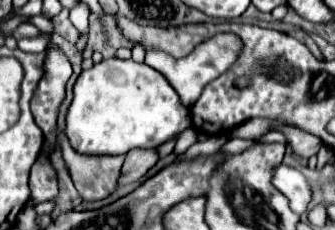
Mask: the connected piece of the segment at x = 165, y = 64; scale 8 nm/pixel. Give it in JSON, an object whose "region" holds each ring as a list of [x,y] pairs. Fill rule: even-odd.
{"region":[[[147,49],[145,63],[167,77],[167,81],[179,93],[185,107],[191,107],[201,95],[203,87],[233,65],[233,63],[219,63],[217,69],[213,67],[213,75],[207,75],[209,63],[199,61],[199,49],[195,49],[185,59],[175,59],[161,49]]]}

